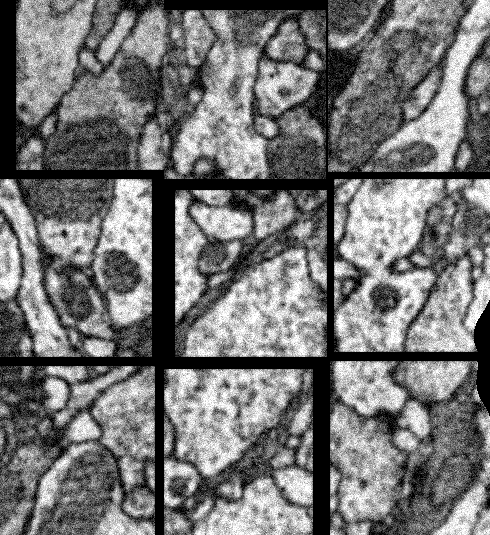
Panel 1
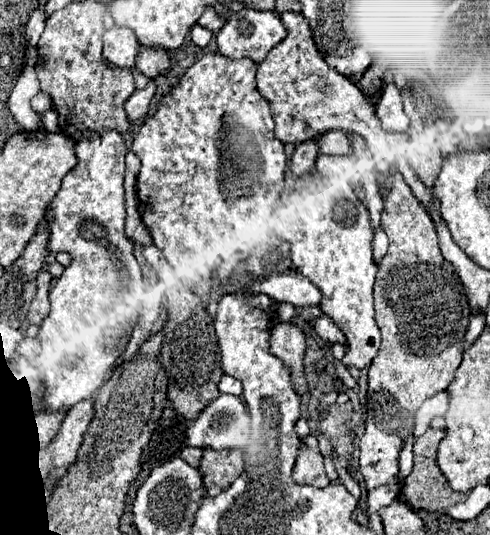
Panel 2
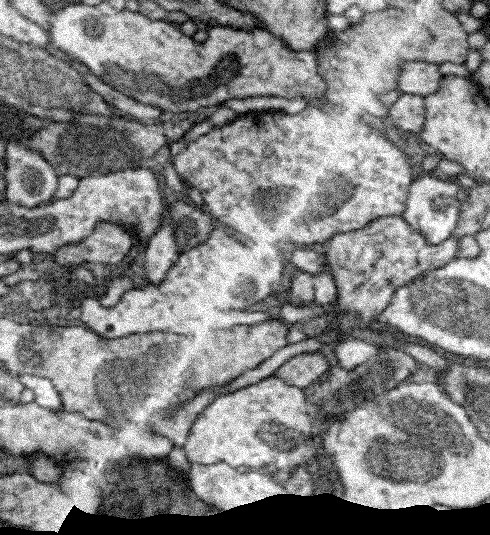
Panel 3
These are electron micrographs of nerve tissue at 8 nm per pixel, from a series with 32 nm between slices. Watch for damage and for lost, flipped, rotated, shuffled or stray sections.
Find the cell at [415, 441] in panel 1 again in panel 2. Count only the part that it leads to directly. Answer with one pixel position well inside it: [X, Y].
[40, 103]

